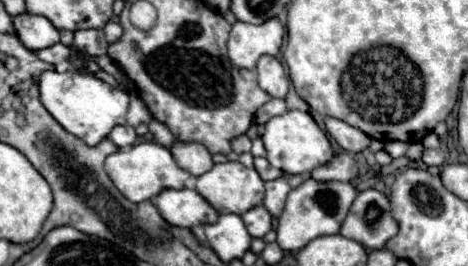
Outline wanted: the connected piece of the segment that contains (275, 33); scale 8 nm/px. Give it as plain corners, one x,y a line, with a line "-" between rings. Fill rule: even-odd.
277,17
267,19
261,25
235,21
229,39
229,59
241,69
255,69
261,55
277,55
283,43
285,27

